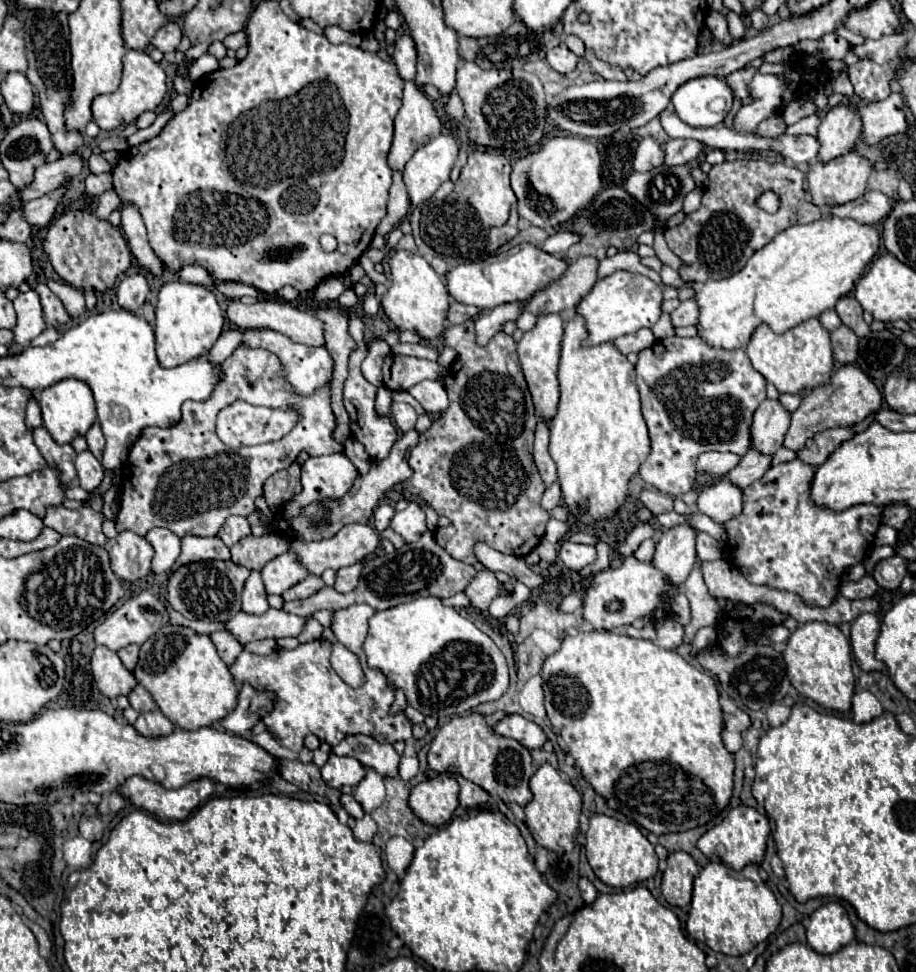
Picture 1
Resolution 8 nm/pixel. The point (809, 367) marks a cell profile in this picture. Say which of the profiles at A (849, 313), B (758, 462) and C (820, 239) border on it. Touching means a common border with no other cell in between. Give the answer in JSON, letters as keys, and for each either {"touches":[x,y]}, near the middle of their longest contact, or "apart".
{"A":"apart","B":"apart","C":{"touches":[774,331]}}

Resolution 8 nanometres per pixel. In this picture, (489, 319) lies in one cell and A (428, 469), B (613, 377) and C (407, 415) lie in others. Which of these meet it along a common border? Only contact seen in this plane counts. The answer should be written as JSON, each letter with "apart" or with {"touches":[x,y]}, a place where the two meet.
{"A":{"touches":[476,336]},"B":"apart","C":"apart"}

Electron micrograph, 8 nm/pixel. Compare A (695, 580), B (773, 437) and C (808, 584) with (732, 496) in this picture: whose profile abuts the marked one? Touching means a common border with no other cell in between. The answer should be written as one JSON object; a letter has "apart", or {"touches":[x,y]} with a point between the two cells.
{"A":"apart","B":"apart","C":{"touches":[742,507]}}

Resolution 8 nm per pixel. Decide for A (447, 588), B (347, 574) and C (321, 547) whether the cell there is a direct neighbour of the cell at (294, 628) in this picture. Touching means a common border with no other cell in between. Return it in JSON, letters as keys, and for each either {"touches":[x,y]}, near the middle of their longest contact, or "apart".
{"A":{"touches":[295,613]},"B":"apart","C":"apart"}

